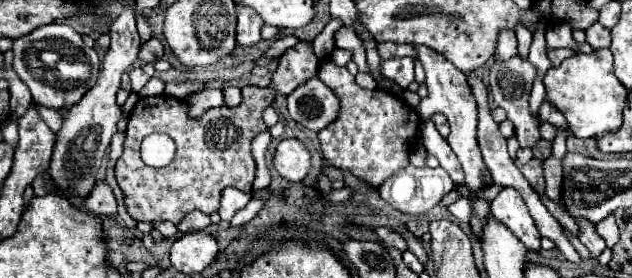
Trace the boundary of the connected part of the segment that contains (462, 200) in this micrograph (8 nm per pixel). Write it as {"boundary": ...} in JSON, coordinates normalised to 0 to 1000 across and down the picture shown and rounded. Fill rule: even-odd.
{"boundary":[[[726,709],[726,716],[710,745],[710,759],[714,759],[717,781],[723,781],[723,788],[733,795],[733,802],[742,802],[742,795],[745,795],[745,730],[742,730],[739,709]]]}

